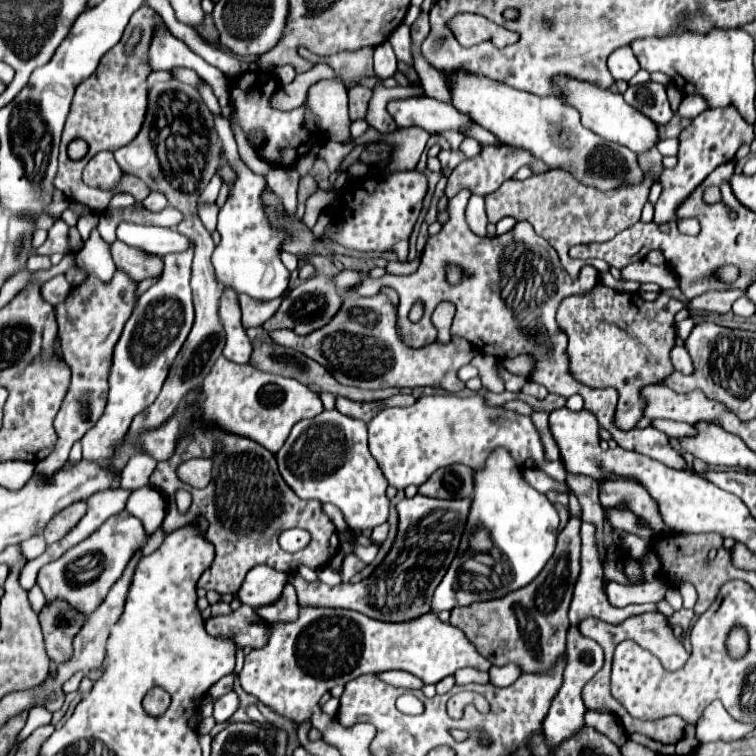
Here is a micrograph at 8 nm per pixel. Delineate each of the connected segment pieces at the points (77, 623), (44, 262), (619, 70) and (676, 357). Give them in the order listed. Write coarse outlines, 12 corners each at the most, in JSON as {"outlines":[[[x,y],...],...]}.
{"outlines":[[[66,601],[40,611],[44,647],[54,663],[72,655],[86,617]],[[32,255],[28,259],[28,271],[48,269],[50,257]],[[630,47],[608,57],[614,79],[630,81],[640,65]],[[682,345],[670,351],[674,369],[692,373],[690,355]]]}

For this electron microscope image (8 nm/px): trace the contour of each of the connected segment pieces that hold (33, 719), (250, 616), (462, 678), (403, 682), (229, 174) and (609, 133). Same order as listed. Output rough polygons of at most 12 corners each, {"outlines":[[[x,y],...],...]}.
{"outlines":[[[32,707],[18,741],[52,719],[46,707]],[[242,605],[206,619],[212,637],[230,637],[238,647],[260,649],[272,625]],[[458,669],[456,683],[488,683],[480,669]],[[382,671],[388,685],[420,689],[422,679],[406,671]],[[224,151],[216,173],[228,187],[234,185],[236,173],[228,165]],[[558,77],[582,125],[636,155],[658,145],[658,125],[620,93]]]}

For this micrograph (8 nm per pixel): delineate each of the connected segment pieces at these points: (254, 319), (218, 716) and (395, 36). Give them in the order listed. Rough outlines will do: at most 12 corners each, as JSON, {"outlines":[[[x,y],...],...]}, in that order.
{"outlines":[[[238,295],[242,325],[260,327],[270,319],[282,297],[274,301],[256,301]],[[236,691],[214,703],[214,719],[228,721],[240,707]],[[401,23],[388,41],[398,59],[414,65],[409,26]]]}

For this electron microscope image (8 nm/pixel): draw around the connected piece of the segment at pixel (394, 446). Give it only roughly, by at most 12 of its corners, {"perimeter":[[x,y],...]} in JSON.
{"perimeter":[[428,395],[368,423],[396,489],[436,469],[482,469],[504,447],[558,483],[532,419],[470,397]]}

